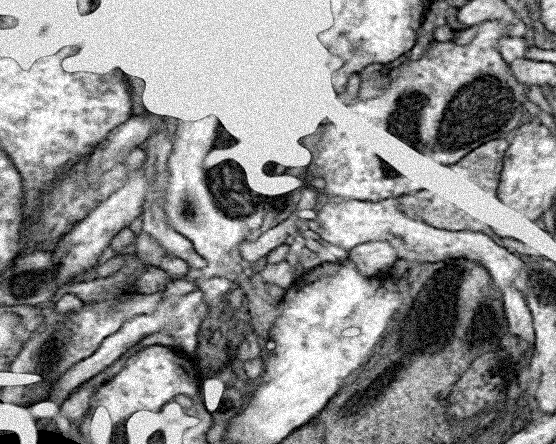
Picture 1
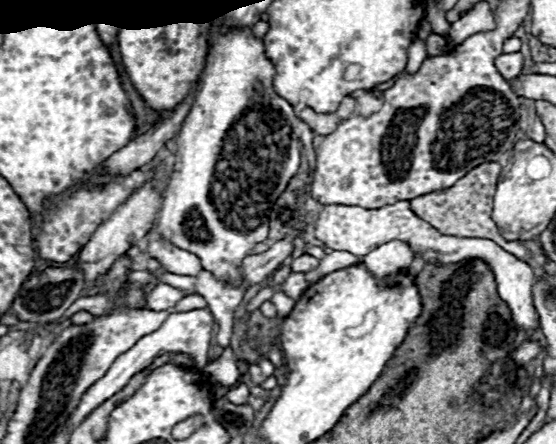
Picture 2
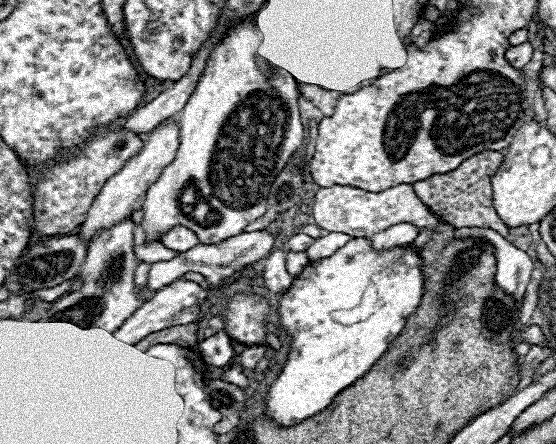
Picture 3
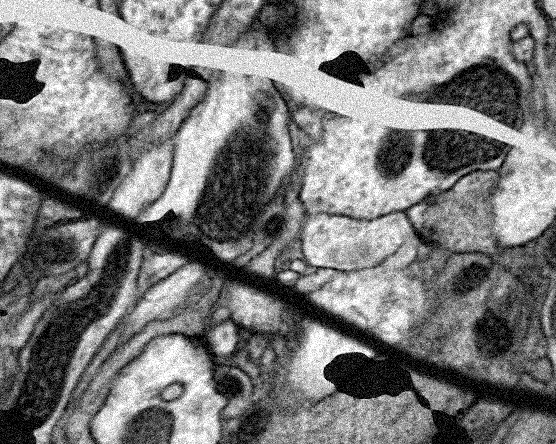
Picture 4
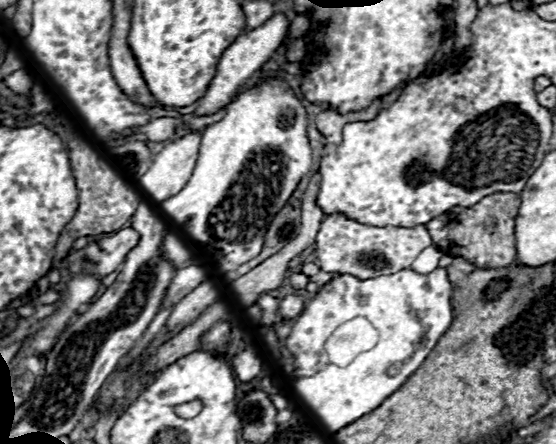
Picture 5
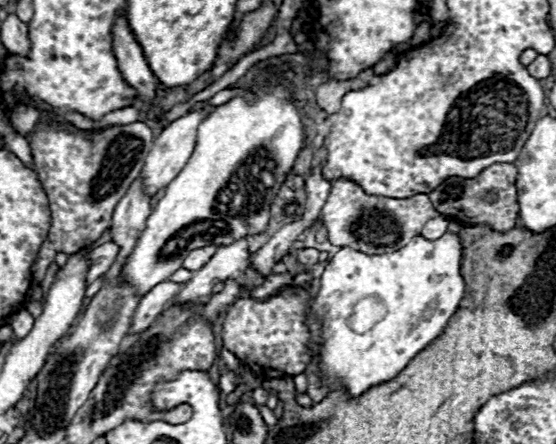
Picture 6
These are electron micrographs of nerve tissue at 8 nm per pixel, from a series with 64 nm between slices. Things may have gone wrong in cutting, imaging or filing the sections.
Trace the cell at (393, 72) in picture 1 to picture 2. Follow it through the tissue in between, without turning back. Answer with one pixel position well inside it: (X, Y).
(369, 103)

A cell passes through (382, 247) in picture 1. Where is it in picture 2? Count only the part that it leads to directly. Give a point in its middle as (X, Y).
(396, 255)

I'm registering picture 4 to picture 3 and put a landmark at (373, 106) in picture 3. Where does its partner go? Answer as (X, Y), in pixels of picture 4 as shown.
(365, 132)

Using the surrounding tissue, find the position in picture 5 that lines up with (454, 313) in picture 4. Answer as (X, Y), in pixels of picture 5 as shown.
(468, 328)

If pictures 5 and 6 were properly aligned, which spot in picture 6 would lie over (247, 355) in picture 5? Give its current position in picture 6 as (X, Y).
(227, 365)

